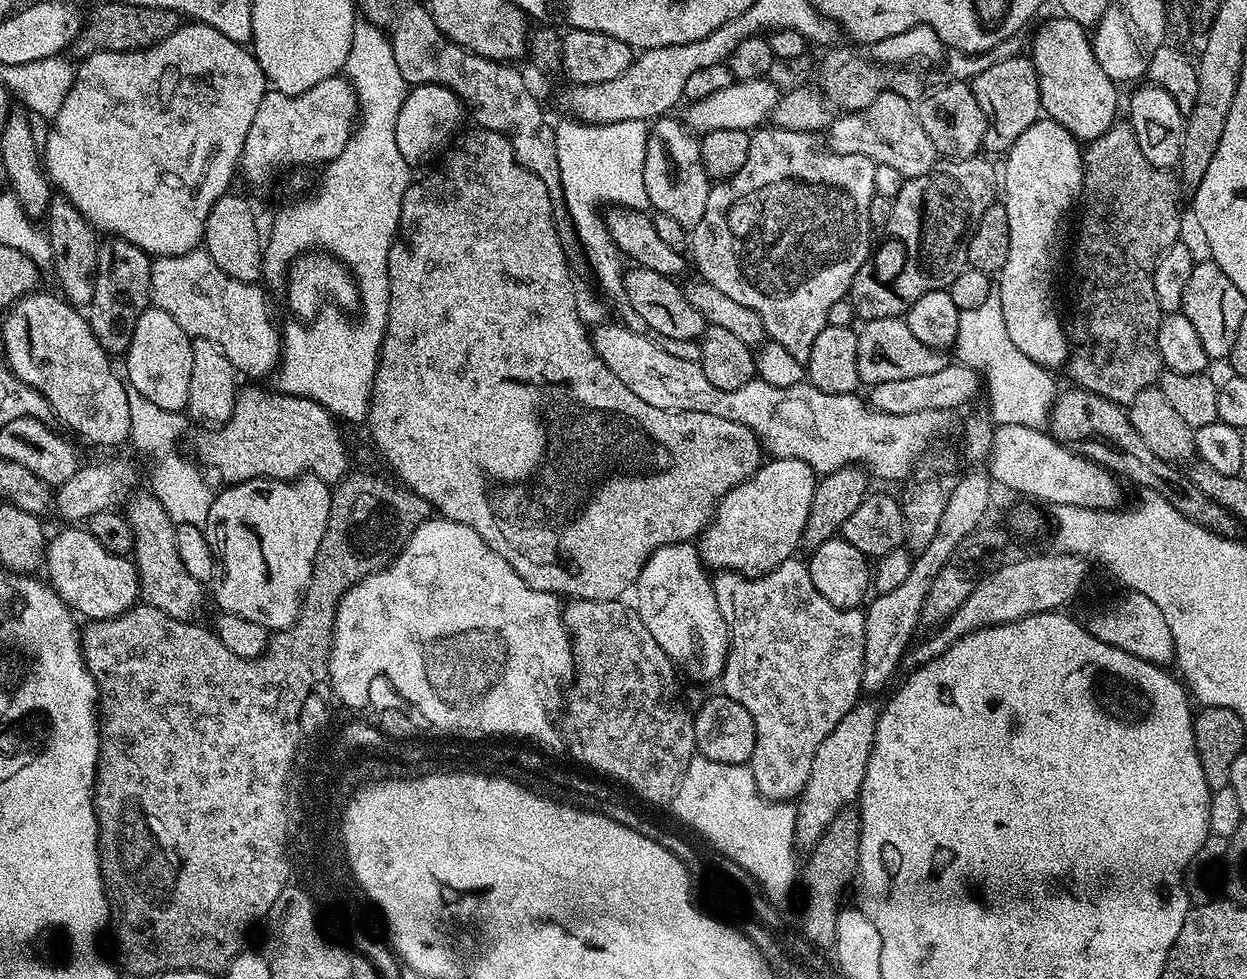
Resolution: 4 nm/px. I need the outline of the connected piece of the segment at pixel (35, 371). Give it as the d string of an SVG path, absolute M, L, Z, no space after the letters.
M45 290L31 292L17 300L7 309L4 320L4 348L2 354L8 359L8 366L23 384L29 384L50 402L55 417L59 418L80 436L85 436L92 444L101 444L104 448L112 448L129 439L130 407L127 398L128 384L112 369L113 357L94 338L94 330L90 330L87 315L79 307L73 306L63 295L51 296Z

